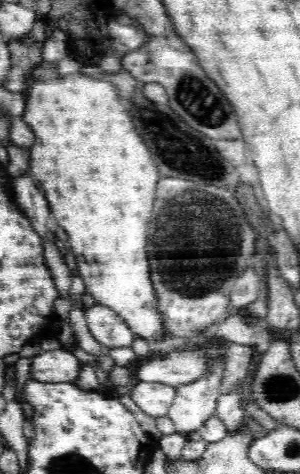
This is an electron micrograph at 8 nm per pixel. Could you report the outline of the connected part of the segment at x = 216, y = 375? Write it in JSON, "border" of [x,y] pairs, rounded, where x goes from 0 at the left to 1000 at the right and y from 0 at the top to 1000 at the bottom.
{"border":[[[733,726],[680,738],[713,762],[700,768],[700,789],[650,808],[587,816],[587,835],[557,873],[580,892],[587,916],[627,920],[627,911],[653,911],[713,873],[727,842],[740,835],[747,738]]]}

